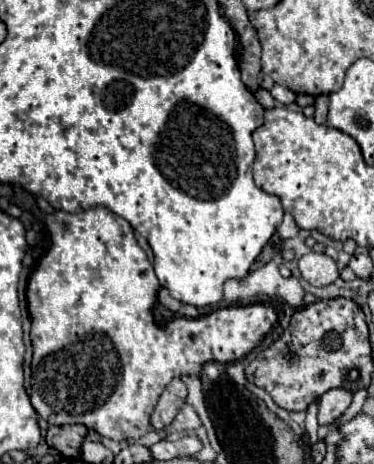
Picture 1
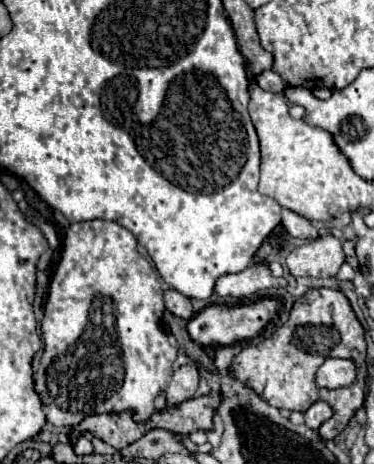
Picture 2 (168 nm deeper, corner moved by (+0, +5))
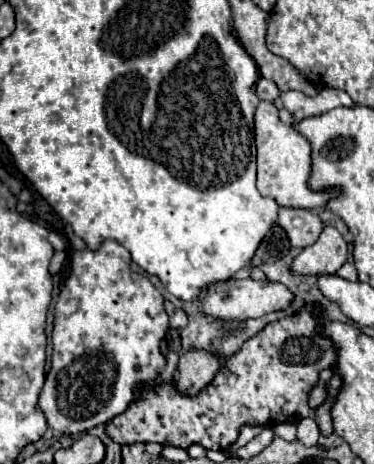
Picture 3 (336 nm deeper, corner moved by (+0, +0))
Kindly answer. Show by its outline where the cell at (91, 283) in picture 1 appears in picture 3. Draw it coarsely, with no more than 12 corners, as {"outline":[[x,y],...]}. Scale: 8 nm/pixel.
{"outline":[[123,246],[73,252],[39,408],[81,434],[165,368]]}

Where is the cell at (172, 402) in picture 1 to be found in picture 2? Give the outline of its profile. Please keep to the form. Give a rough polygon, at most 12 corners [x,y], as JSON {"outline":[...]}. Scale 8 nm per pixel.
{"outline":[[179,367],[165,387],[167,407],[191,399],[199,371]]}

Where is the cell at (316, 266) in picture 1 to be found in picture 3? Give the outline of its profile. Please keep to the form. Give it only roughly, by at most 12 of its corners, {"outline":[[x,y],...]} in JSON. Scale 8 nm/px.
{"outline":[[333,226],[301,250],[295,274],[335,274],[347,244]]}

